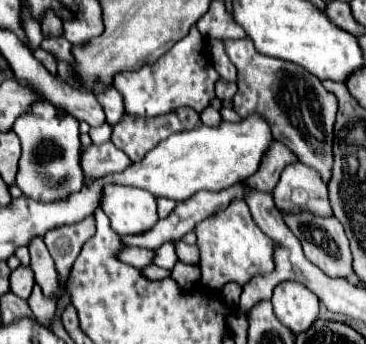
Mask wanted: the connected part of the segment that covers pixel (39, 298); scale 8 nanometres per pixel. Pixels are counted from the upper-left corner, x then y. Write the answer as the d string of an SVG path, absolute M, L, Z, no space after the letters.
M34 286L32 294L28 298L28 304L30 304L32 312L36 312L36 318L44 320L46 324L50 320L50 324L52 324L52 316L56 316L56 304L52 300L48 300L48 298L44 300L44 296L40 292L40 286Z

